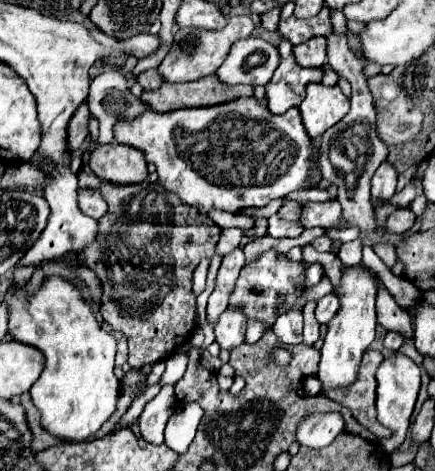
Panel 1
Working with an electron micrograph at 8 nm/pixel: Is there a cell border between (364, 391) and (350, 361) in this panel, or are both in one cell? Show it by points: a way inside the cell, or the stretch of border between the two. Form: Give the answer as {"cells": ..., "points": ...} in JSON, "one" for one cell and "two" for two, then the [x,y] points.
{"cells":"two","points":[[327,395],[330,391],[348,388],[353,385],[353,382],[357,380],[359,375],[365,352],[369,349]]}

